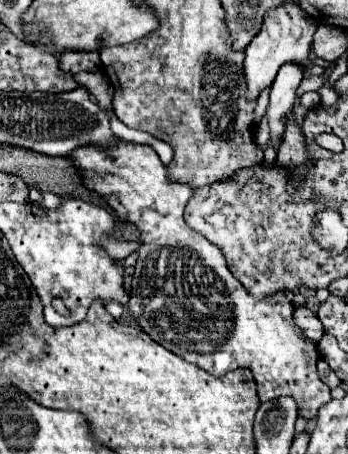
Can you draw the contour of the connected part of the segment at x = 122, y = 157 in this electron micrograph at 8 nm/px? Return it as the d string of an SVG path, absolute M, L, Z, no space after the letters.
M130 143L130 147L114 147L114 151L94 151L94 147L82 147L82 151L74 151L72 159L76 167L82 169L86 185L104 195L118 217L134 223L140 229L142 245L138 249L138 279L132 281L128 307L142 331L146 331L168 351L180 355L188 363L198 365L214 377L222 377L226 371L246 367L254 375L262 403L280 395L292 395L298 401L298 411L304 419L316 417L318 409L332 399L330 389L318 379L316 363L320 355L316 343L300 337L302 331L294 325L292 319L294 307L286 299L284 291L256 299L230 273L222 251L208 239L202 239L198 231L188 227L184 221L184 207L194 195L194 189L188 183L170 181L166 175L166 165L148 145Z

